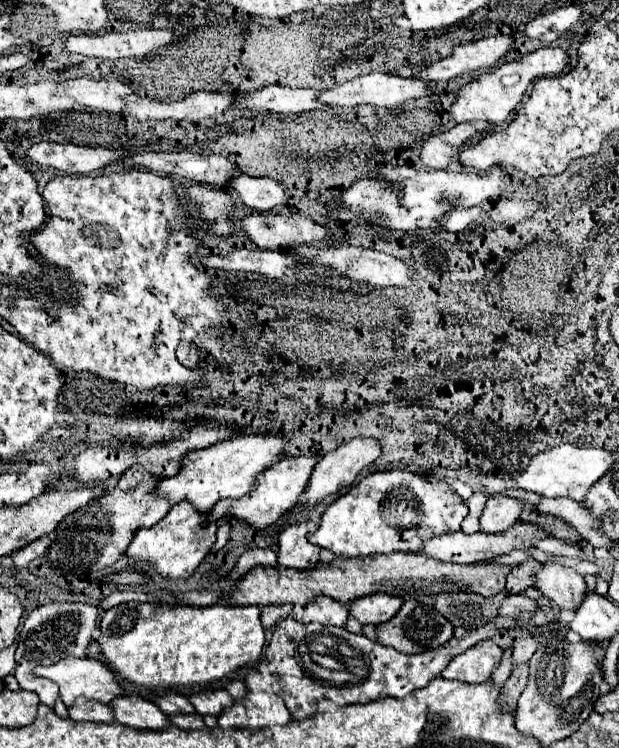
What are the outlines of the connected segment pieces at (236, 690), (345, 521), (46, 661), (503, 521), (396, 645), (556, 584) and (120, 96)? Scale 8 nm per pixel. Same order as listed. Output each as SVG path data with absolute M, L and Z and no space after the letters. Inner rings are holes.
M230 680L230 682L226 684L226 690L228 690L228 694L230 694L234 700L244 698L244 694L246 694L246 686L244 686L242 680Z
M410 470L374 472L324 510L318 530L310 532L308 540L342 558L416 552L428 538L458 530L466 514L464 500L432 474L414 474Z
M44 604L36 610L32 610L18 634L18 648L16 648L16 670L14 676L22 690L36 692L40 702L46 706L54 706L54 700L58 698L58 686L52 680L34 676L32 670L36 666L50 666L58 660L62 660L66 654L78 654L86 656L90 642L94 640L92 634L96 630L98 622L98 608L90 604Z
M504 496L490 498L480 516L480 530L494 534L504 532L514 522L518 522L520 512L522 512L522 502L516 498L504 498Z
M406 600L392 620L388 620L376 628L376 636L382 646L390 646L404 654L418 654L424 650L432 650L432 648L448 642L452 638L452 632L454 632L452 624L444 616L440 616L438 610L434 610L432 606L418 604L416 600Z
M548 554L548 558L534 570L534 588L562 610L574 612L584 598L586 582L574 568L564 566L558 556Z
M76 78L66 80L62 84L64 92L74 98L78 104L104 110L104 112L120 112L124 110L124 96L132 94L130 86L124 86L122 82L106 82L106 80L88 80L88 78Z

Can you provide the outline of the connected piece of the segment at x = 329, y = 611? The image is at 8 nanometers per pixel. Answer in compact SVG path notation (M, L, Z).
M314 596L304 606L302 622L320 622L320 624L332 624L332 626L344 626L350 616L350 610L346 604L332 600L328 596Z

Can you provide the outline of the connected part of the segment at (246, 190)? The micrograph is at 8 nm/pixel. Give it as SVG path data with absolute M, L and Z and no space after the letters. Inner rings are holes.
M240 174L238 178L232 178L228 186L240 196L244 206L258 212L268 212L274 206L282 204L284 200L282 184L278 184L272 178L252 178L252 176Z

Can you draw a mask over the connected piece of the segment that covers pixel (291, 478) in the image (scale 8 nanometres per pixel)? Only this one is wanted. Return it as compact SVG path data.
M284 456L280 462L276 462L276 466L272 466L272 468L258 474L256 486L250 494L244 494L244 498L238 498L238 500L218 502L212 508L212 512L208 516L208 522L214 522L222 516L226 516L226 518L236 516L236 518L242 518L242 520L246 520L248 524L252 524L256 528L268 528L282 514L286 514L288 510L292 510L298 504L298 498L306 490L310 474L312 474L316 462L318 462L316 456Z

